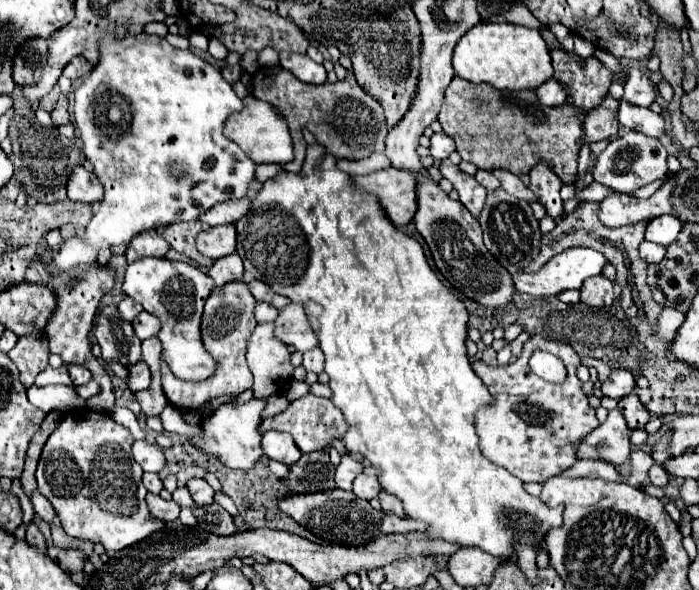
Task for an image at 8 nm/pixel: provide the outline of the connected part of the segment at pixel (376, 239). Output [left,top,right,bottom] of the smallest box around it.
[236,131,564,565]

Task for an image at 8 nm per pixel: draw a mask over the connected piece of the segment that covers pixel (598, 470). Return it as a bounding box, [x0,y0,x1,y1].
[562,459,620,481]

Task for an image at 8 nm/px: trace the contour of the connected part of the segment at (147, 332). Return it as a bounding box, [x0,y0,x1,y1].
[134,311,160,341]

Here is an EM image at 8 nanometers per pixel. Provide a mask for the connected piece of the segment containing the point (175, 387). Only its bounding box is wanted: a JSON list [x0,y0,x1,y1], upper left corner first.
[160,281,256,413]

